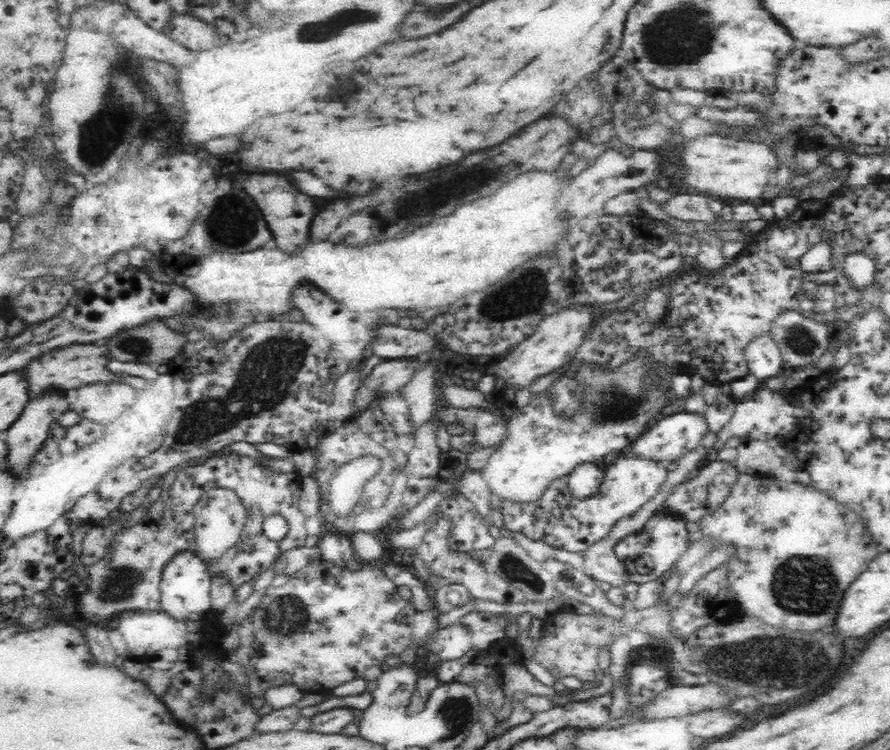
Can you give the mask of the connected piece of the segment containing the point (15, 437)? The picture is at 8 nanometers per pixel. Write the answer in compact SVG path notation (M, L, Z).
M58 392L31 397L20 418L17 418L16 422L13 422L12 426L2 433L6 447L8 447L3 466L16 481L23 482L30 474L37 473L37 470L44 466L45 460L50 456L49 452L56 445L56 441L50 434L52 431L51 422L58 411L64 410L64 401L60 401L60 397L56 397L56 393Z

